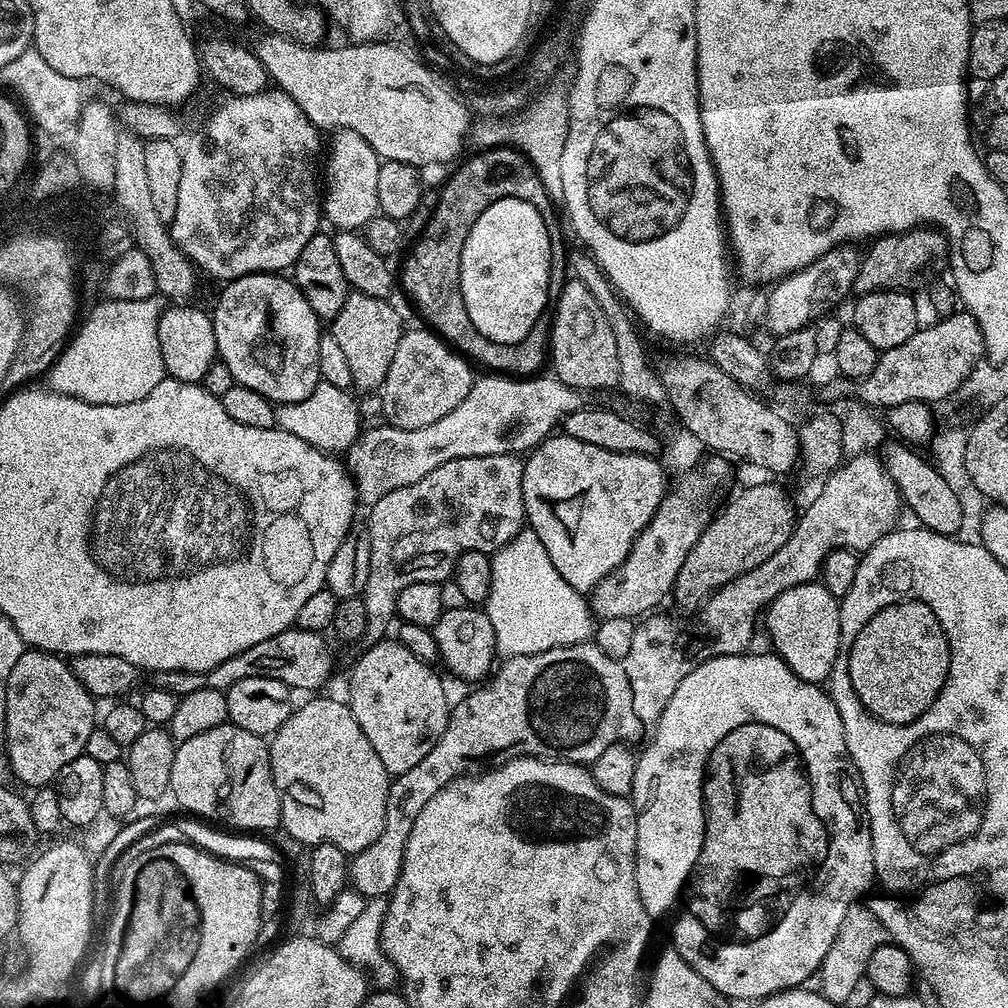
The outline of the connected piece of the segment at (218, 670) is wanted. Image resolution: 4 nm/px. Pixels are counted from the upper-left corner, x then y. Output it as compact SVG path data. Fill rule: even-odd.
M290 627L274 638L268 638L250 646L242 654L227 659L212 671L162 671L155 672L152 676L153 687L169 691L175 696L182 697L200 689L218 689L226 692L230 686L242 681L246 677L274 678L293 691L316 690L322 687L332 672L332 654L321 633L304 631L298 627Z

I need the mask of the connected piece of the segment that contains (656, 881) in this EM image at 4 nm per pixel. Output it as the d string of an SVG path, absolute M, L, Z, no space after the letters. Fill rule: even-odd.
M771 651L754 652L715 656L682 678L678 690L674 690L674 698L670 698L666 710L662 710L656 731L643 745L644 753L639 753L630 797L636 807L636 881L646 914L668 927L667 939L691 968L698 970L722 995L736 1002L759 1002L775 992L807 985L807 980L823 969L824 959L848 924L854 906L869 895L868 887L876 880L872 835L868 832L862 789L856 768L848 757L838 706L834 706L831 696L820 684L798 678L781 656Z

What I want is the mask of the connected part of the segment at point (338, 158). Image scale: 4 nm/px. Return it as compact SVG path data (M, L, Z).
M337 129L330 146L326 148L326 186L322 196L322 214L325 221L334 226L337 231L359 231L367 227L369 221L375 219L379 213L378 208L378 170L381 166L381 159L373 147L360 134L352 130Z

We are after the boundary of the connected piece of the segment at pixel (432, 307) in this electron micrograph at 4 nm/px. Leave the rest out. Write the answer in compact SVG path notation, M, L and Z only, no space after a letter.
M494 147L477 151L472 157L445 182L439 189L438 206L430 214L420 235L411 241L412 249L403 257L404 265L398 268L398 284L404 287L406 295L412 299L414 307L420 311L427 327L435 332L449 348L460 353L473 365L487 370L490 366L490 346L496 342L486 338L474 326L468 324L470 314L464 316L466 306L460 304L440 304L436 308L436 292L456 292L460 283L460 267L462 266L462 246L466 242L466 234L470 234L470 226L494 202L504 198L504 147Z

